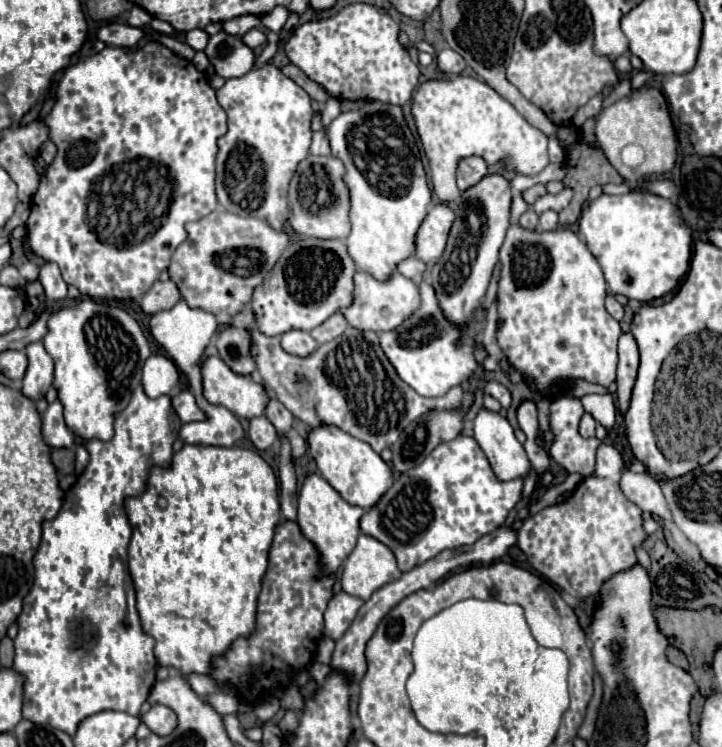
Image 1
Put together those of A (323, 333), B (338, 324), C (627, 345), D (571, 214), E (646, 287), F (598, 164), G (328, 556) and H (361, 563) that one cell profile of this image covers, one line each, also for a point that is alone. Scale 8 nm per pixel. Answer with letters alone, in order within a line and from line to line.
A B
C
D F
E
G
H

